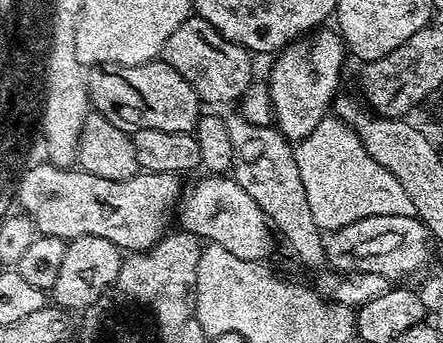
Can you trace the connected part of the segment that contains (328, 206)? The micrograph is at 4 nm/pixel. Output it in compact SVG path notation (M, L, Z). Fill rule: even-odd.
M327 114L306 139L296 144L295 161L299 165L299 177L303 177L303 189L307 192L307 201L311 204L315 225L319 225L322 232L334 232L361 218L376 215L415 216L415 205L411 197L407 197L407 189L403 189L397 178L383 165L379 165L379 161L375 161L375 157L371 157L367 149L363 149L361 138L354 133L348 123L338 119L336 114Z

